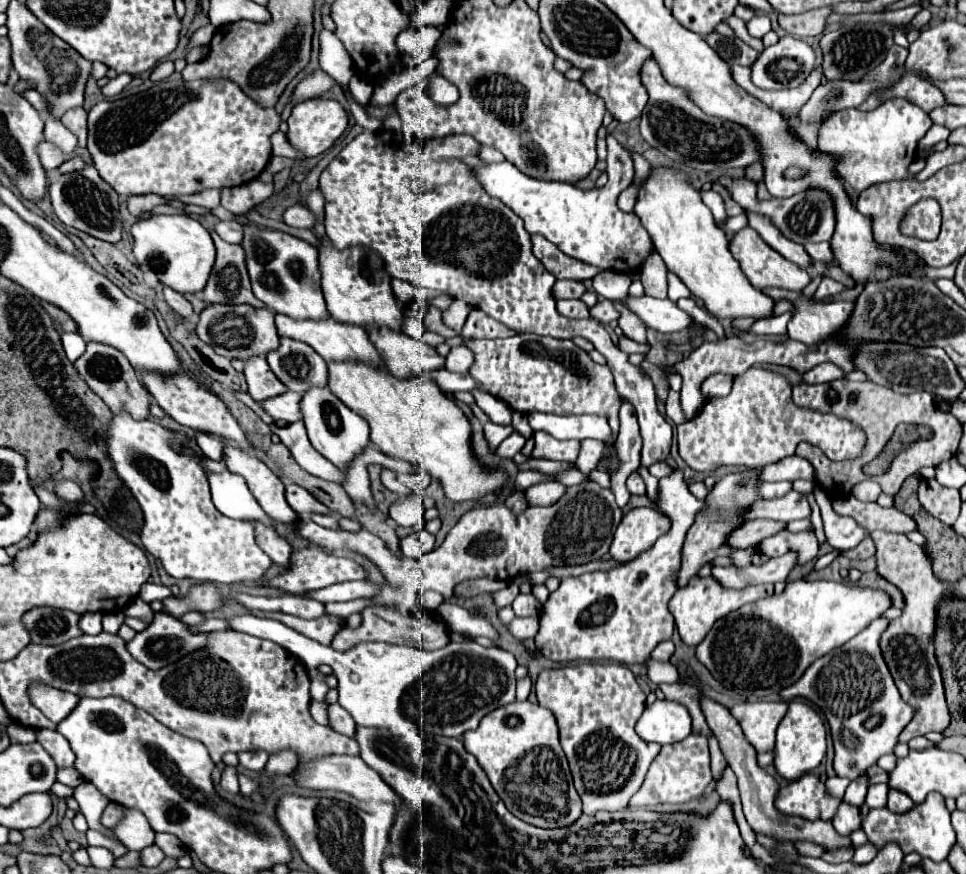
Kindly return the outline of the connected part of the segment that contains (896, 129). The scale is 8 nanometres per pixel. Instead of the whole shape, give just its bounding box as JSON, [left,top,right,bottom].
[819,97,933,191]

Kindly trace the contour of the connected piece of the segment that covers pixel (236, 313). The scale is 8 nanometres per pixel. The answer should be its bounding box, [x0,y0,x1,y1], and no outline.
[197,305,279,361]

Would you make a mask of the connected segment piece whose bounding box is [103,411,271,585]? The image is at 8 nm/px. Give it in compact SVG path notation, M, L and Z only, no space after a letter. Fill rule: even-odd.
M119 411L119 413L113 413L113 419L111 419L111 423L109 423L109 427L107 427L107 431L105 431L105 439L103 439L105 443L103 443L103 449L105 449L105 455L109 455L109 461L113 463L113 469L117 471L117 475L119 475L119 479L125 483L125 487L129 487L129 491L133 493L133 497L137 499L137 503L139 503L139 507L141 507L141 511L143 511L143 527L141 527L141 541L143 541L143 545L145 545L145 549L155 557L155 559L159 559L161 563L163 563L163 567L165 567L165 571L171 575L171 577L175 577L175 579L195 579L195 581L211 581L211 583L221 583L221 585L231 585L231 583L237 583L237 581L259 581L261 577L263 577L263 573L271 567L271 559L257 547L257 543L255 543L255 535L253 535L253 525L251 523L247 523L247 521L235 521L235 519L229 519L229 517L225 517L225 515L221 515L217 509L215 509L215 505L213 505L213 501L211 501L211 493L209 493L209 481L207 481L207 471L215 471L215 473L219 473L219 471L225 471L227 467L225 467L225 463L223 461L211 461L211 459L205 459L205 457L199 457L199 455L195 455L195 457L191 457L189 453L193 453L193 449L185 443L187 439L185 439L185 435L183 433L171 433L169 429L165 429L165 427L161 427L159 423L155 423L155 421L135 421L127 411ZM171 443L177 443L177 445L183 445L189 453L177 453L177 451L173 451L173 447L171 447Z

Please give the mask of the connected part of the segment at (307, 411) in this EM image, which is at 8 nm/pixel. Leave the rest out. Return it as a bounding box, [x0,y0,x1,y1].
[301,387,369,471]

